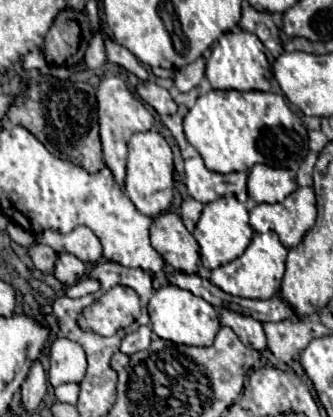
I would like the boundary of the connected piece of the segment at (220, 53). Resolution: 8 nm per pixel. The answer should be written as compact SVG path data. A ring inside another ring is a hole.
M246 31L240 33L224 33L214 45L212 45L212 53L206 61L206 79L210 81L212 89L236 89L236 91L270 91L273 72L265 53L262 51L264 46L262 42Z

